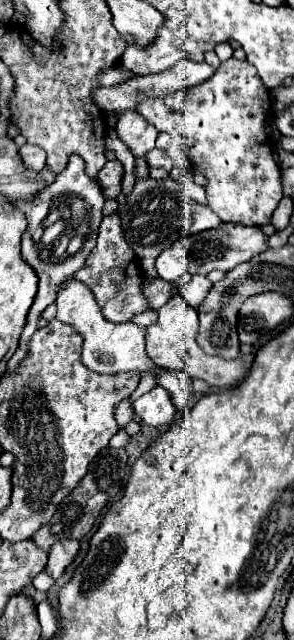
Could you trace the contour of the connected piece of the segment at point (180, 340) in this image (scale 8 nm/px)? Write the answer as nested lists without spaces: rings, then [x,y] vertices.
[[[175,294],[163,308],[157,310],[159,320],[157,324],[147,328],[147,354],[155,362],[157,368],[163,370],[183,370],[191,378],[205,380],[213,388],[231,388],[239,384],[247,372],[245,364],[237,360],[221,360],[219,356],[207,356],[199,344],[195,342],[199,320],[197,320],[197,310],[187,306],[185,300]]]

